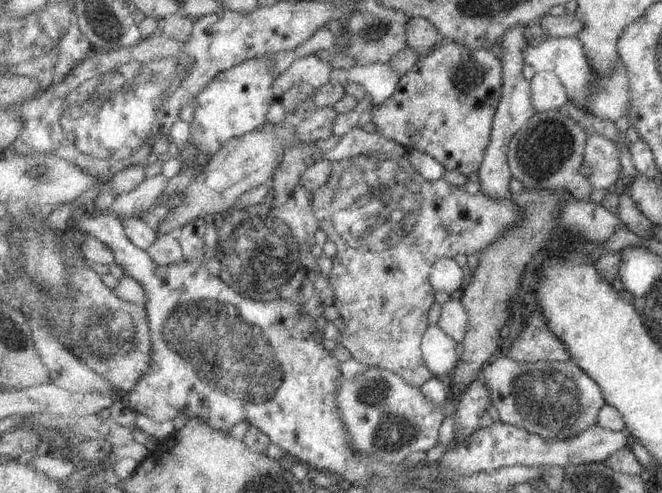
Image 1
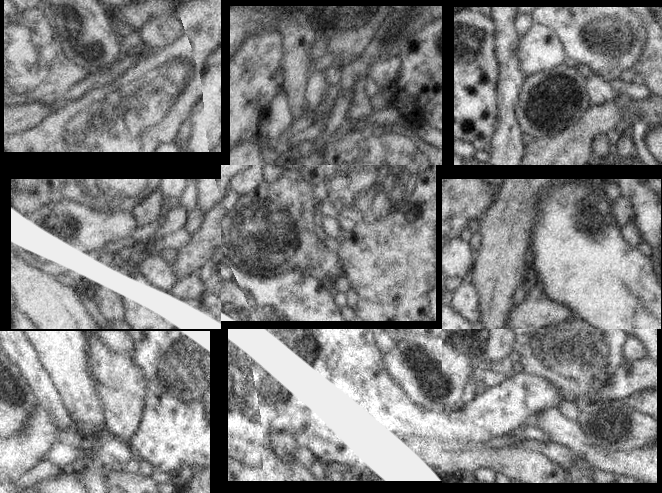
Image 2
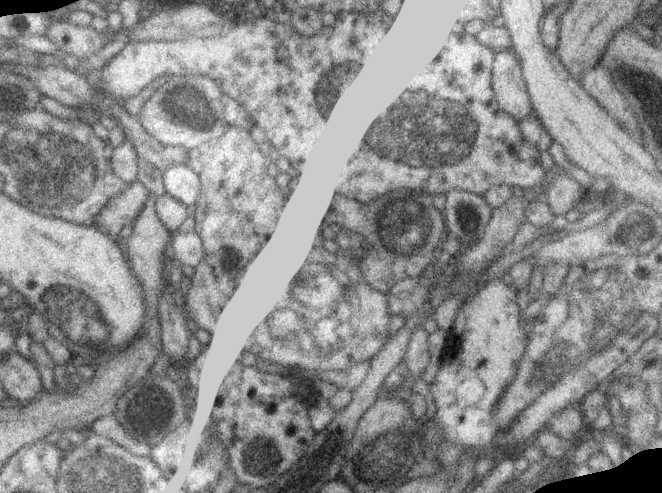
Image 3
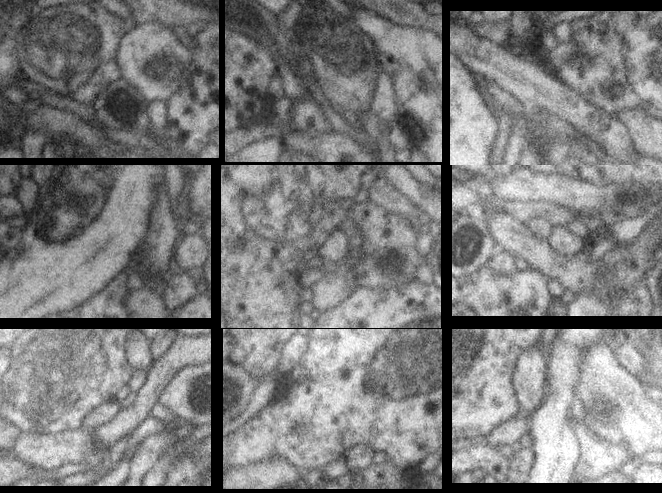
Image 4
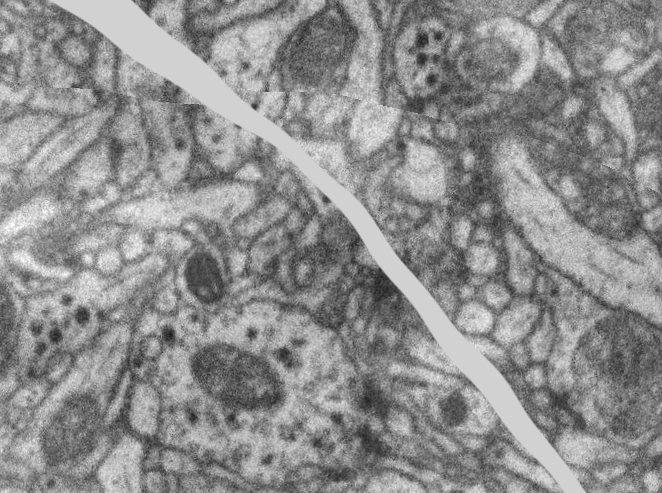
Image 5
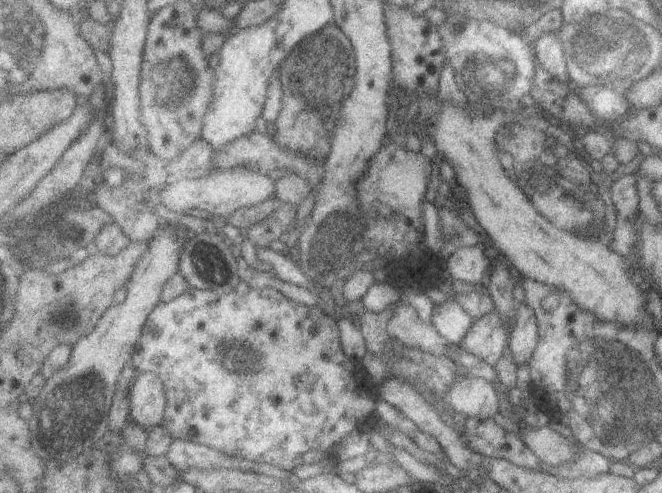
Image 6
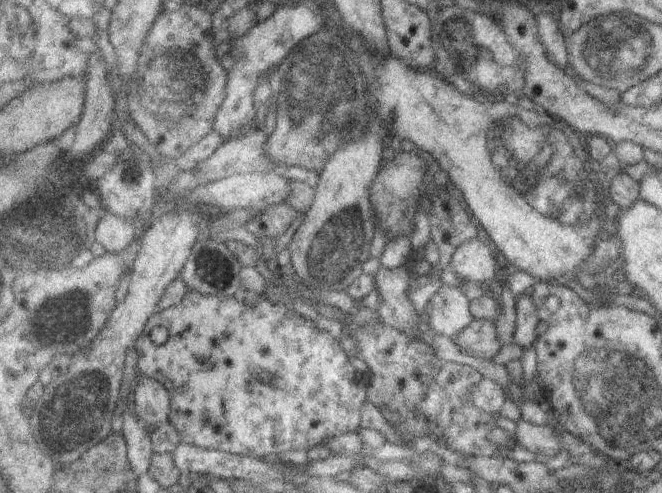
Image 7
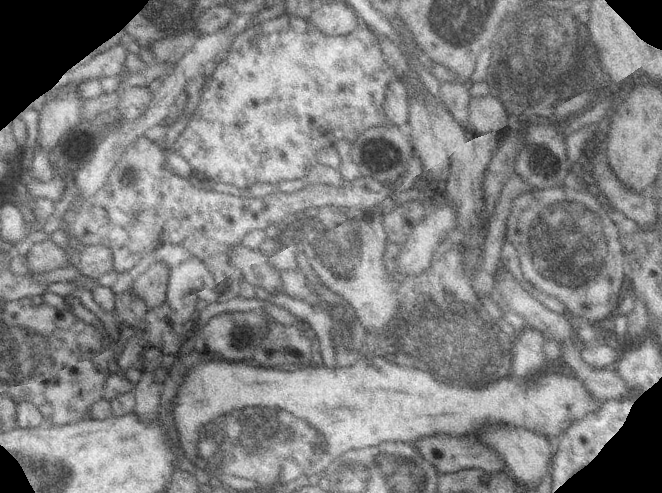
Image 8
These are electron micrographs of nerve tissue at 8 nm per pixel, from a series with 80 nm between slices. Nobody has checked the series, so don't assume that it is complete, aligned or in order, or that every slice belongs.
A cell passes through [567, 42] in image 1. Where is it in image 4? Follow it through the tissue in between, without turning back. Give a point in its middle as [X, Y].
[58, 49]

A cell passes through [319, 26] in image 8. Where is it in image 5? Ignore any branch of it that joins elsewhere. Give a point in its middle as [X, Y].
[146, 401]

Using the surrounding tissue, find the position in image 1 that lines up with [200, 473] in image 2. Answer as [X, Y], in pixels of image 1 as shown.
[191, 433]

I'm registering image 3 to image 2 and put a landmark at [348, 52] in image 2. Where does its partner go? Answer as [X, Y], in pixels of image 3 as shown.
[377, 424]

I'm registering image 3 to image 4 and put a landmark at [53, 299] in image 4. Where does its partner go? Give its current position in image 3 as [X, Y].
[46, 232]

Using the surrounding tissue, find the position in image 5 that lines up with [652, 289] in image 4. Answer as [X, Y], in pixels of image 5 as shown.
[20, 316]

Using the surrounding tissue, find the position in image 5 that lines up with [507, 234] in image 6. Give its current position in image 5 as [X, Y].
[527, 226]

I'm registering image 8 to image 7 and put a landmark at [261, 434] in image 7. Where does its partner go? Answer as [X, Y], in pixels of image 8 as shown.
[236, 71]

